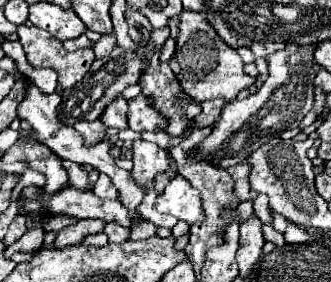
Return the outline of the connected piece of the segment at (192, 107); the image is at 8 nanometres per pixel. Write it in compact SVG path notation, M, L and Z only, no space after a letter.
M156 48L150 60L146 60L146 72L142 72L142 80L138 84L142 94L150 98L150 104L166 116L166 134L170 136L180 136L202 112L200 102L190 100L190 96L182 92L182 86L172 74L168 62L160 62L160 48Z

